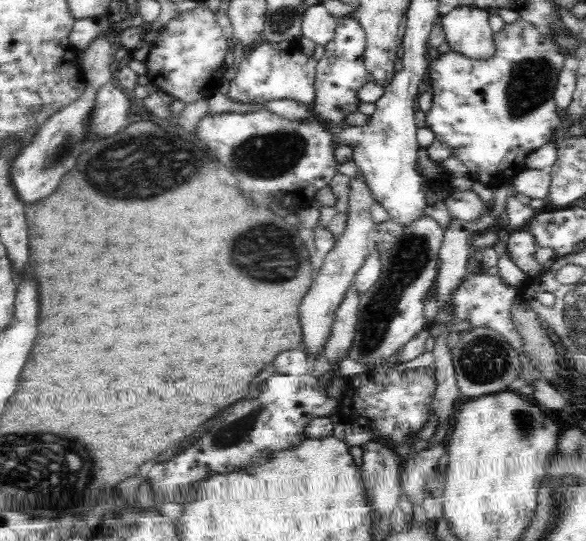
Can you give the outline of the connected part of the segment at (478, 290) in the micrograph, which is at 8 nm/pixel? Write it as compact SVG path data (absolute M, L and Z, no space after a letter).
M476 271L466 275L456 292L452 293L449 302L453 306L451 312L454 317L468 320L472 326L490 328L499 332L519 354L523 353L522 337L512 320L512 302L515 302L519 293L518 288L505 285L498 274L488 275L485 271Z

